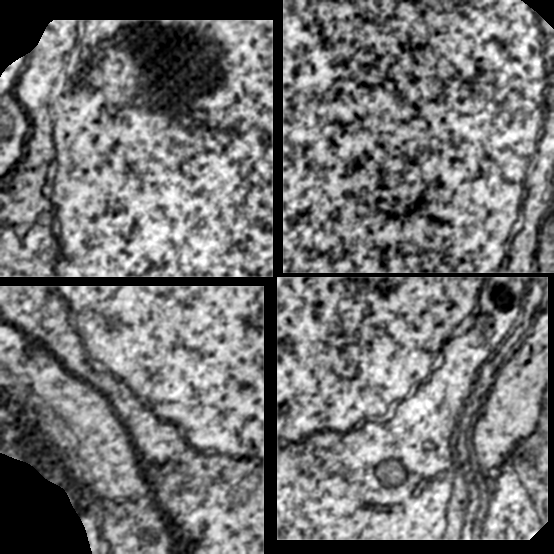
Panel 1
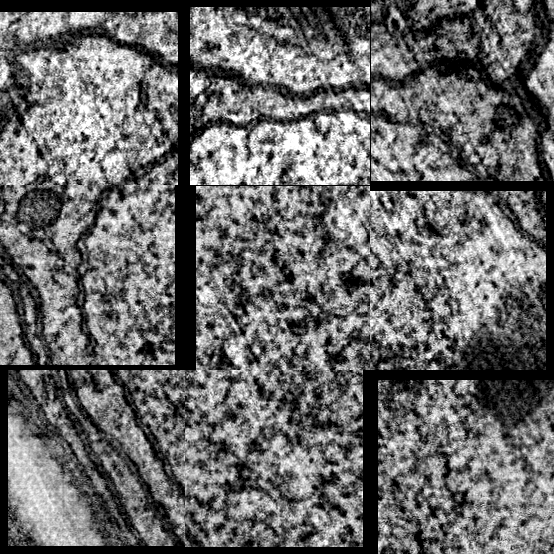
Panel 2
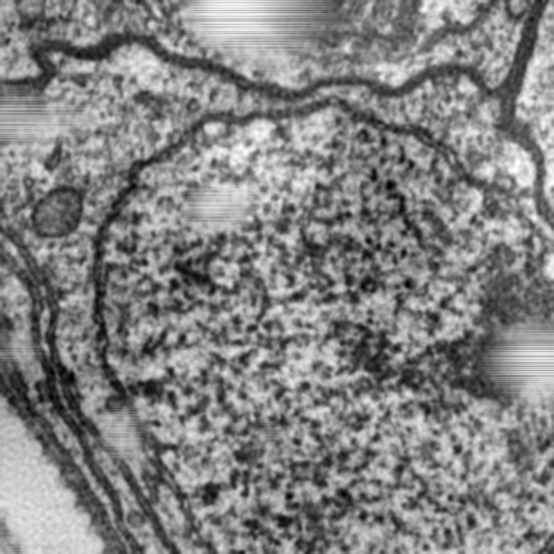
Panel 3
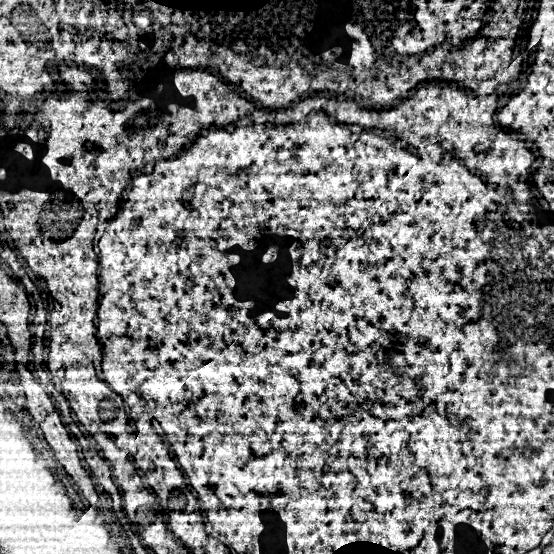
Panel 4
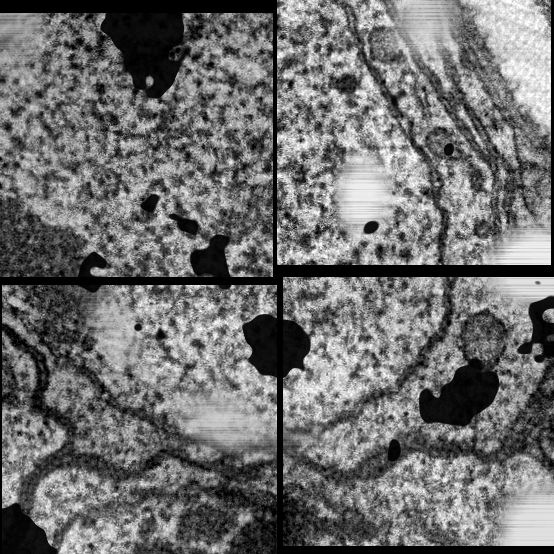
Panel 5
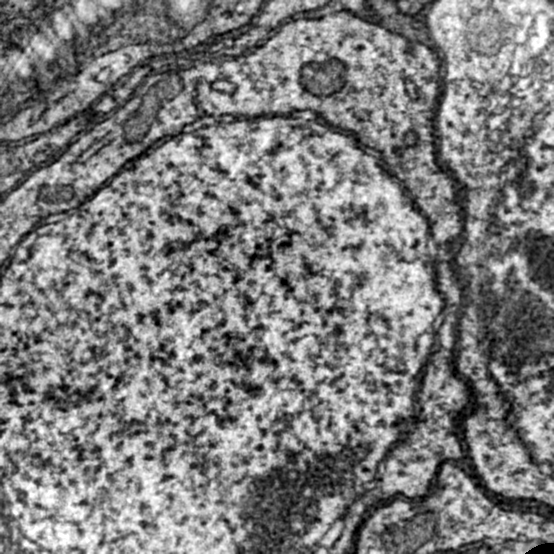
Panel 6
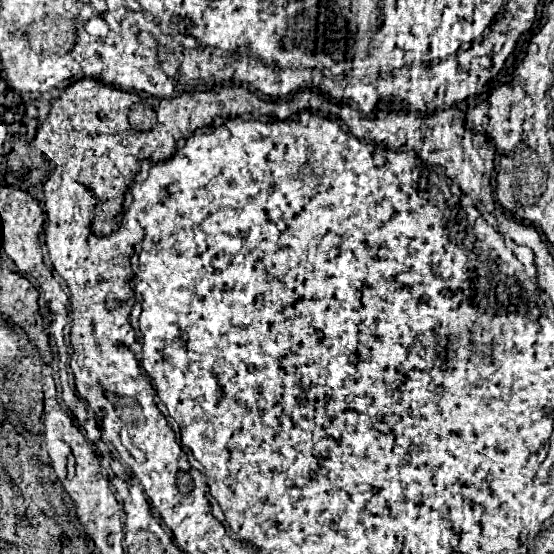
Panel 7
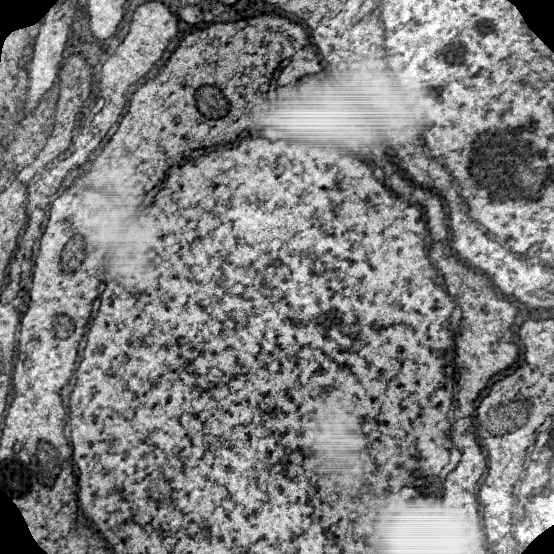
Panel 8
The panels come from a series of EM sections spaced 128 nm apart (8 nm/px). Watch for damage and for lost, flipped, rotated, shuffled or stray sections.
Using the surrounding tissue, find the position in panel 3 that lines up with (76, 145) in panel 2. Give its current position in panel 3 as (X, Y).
(83, 133)

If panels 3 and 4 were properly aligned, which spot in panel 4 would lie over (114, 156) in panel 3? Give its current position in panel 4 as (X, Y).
(107, 164)

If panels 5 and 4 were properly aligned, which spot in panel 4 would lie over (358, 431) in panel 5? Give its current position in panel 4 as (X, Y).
(193, 123)

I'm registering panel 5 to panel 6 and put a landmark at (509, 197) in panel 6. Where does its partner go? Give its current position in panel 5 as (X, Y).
(334, 509)

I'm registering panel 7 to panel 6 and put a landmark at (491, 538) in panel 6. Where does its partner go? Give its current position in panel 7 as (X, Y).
(547, 86)

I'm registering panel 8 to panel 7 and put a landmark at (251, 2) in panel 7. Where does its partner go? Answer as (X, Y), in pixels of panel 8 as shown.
(464, 88)

